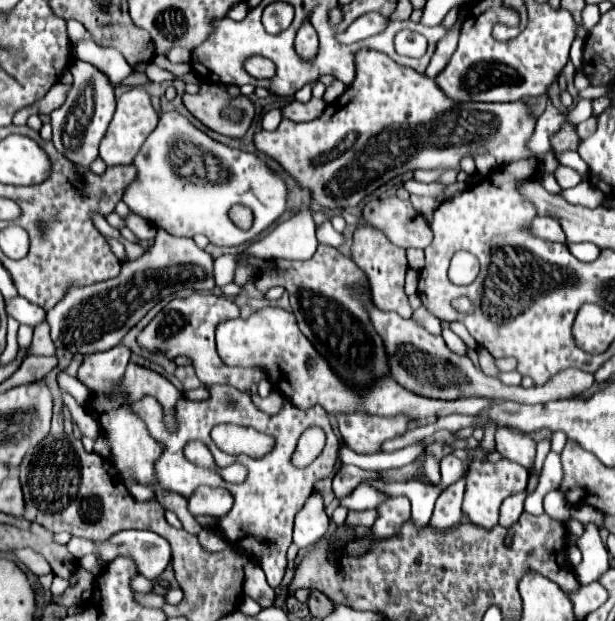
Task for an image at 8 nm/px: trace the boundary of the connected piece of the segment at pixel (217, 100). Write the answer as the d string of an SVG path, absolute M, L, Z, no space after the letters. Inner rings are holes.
M203 82L201 90L193 96L185 94L183 104L209 130L229 136L229 138L243 138L255 116L253 102L247 96L239 96L231 104L241 108L245 112L245 118L239 124L233 124L233 122L221 118L221 110L227 104L227 92L225 92L223 84L213 84L213 82Z

